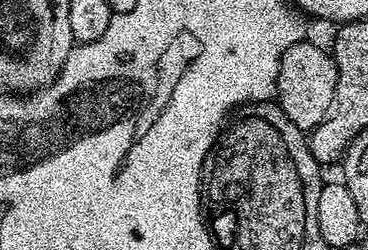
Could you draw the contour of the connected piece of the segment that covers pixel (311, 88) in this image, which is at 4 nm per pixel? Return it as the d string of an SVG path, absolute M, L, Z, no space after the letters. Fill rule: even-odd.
M307 39L288 47L280 59L278 68L278 91L276 104L300 127L303 131L312 131L334 107L336 95L336 63L329 52L326 53L318 45L313 45L313 40Z

